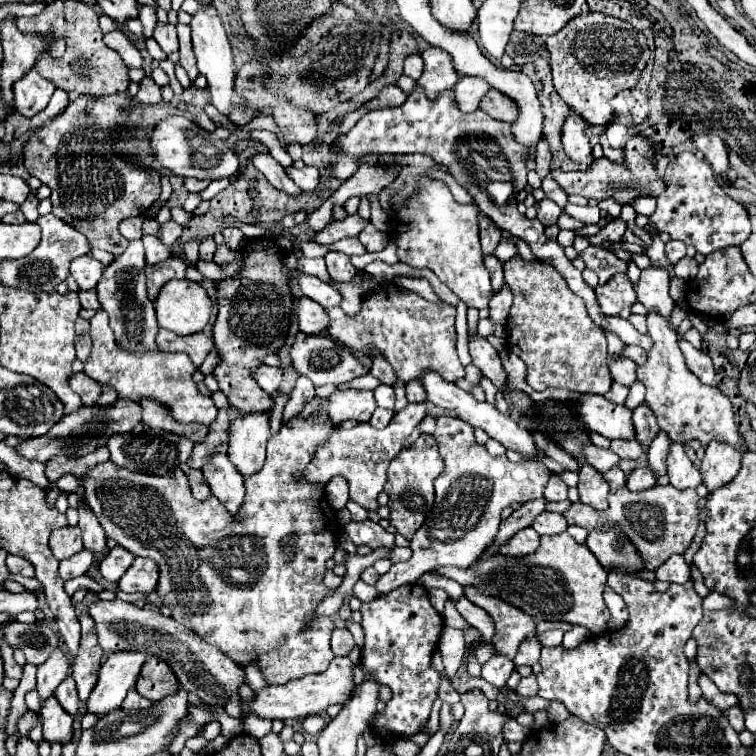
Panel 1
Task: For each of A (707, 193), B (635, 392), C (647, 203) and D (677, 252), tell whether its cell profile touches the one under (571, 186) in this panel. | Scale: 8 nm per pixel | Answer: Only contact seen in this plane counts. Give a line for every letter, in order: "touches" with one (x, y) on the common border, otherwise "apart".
A: touches (665, 190)
B: apart
C: touches (642, 196)
D: apart

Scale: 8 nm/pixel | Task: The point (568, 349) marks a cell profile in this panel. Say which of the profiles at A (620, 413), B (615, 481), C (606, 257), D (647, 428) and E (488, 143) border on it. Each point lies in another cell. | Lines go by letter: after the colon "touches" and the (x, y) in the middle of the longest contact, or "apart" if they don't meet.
A: touches (593, 394)
B: apart
C: apart
D: apart
E: touches (573, 291)

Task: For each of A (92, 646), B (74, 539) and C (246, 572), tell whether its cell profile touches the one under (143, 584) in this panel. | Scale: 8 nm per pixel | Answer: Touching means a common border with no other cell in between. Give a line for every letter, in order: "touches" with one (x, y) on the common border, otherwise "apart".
A: apart
B: apart
C: touches (155, 563)

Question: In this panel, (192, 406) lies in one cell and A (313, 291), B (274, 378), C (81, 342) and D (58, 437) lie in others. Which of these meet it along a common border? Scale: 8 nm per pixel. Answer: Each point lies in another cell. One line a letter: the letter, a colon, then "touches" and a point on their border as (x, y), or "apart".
A: apart
B: apart
C: touches (91, 347)
D: touches (129, 398)

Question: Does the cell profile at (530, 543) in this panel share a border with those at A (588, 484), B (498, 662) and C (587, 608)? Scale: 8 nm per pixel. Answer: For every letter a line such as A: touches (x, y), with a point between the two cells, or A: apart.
A: apart
B: apart
C: touches (524, 555)

